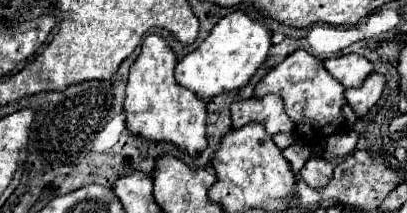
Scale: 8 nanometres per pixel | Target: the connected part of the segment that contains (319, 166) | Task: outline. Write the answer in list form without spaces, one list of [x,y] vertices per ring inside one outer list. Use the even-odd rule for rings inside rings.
[[[321,156],[309,158],[299,174],[313,188],[327,186],[329,180],[333,178],[333,162],[327,160],[327,158],[321,158]]]

